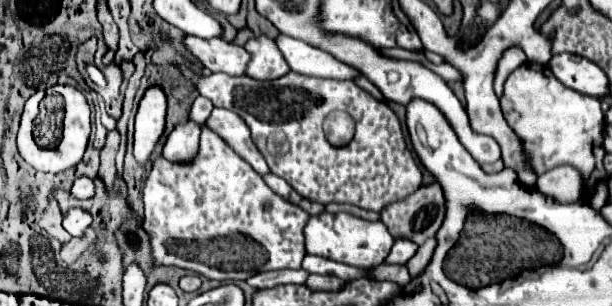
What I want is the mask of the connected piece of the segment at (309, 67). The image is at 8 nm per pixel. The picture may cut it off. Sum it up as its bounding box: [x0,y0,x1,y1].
[277,34,359,80]

